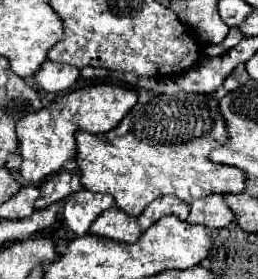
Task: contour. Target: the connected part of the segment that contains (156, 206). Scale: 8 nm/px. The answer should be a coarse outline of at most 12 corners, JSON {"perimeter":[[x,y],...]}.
{"perimeter":[[174,195],[152,201],[138,217],[142,229],[148,229],[164,215],[188,217],[188,203]]}

